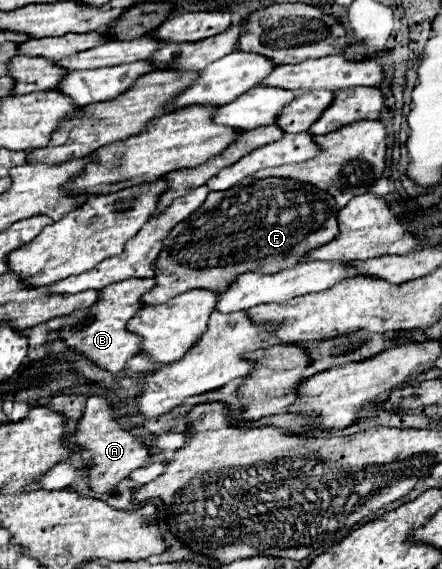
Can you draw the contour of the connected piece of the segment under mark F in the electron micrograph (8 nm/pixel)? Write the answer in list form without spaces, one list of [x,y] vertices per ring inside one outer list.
[[[288,178],[250,180],[222,192],[210,192],[204,206],[188,220],[176,224],[164,240],[162,252],[154,262],[156,286],[140,302],[144,306],[164,304],[196,288],[220,292],[226,290],[236,274],[276,274],[292,268],[310,250],[328,244],[338,234],[336,212],[338,206],[330,194]]]

